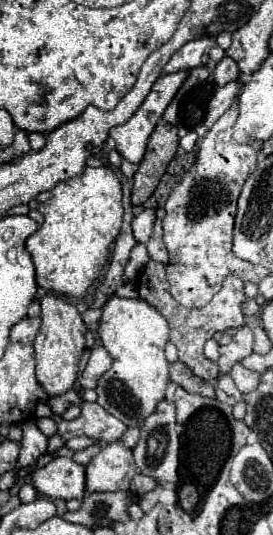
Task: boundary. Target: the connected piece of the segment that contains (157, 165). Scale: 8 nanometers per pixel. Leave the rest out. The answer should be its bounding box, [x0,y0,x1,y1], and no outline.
[131,123,179,207]

